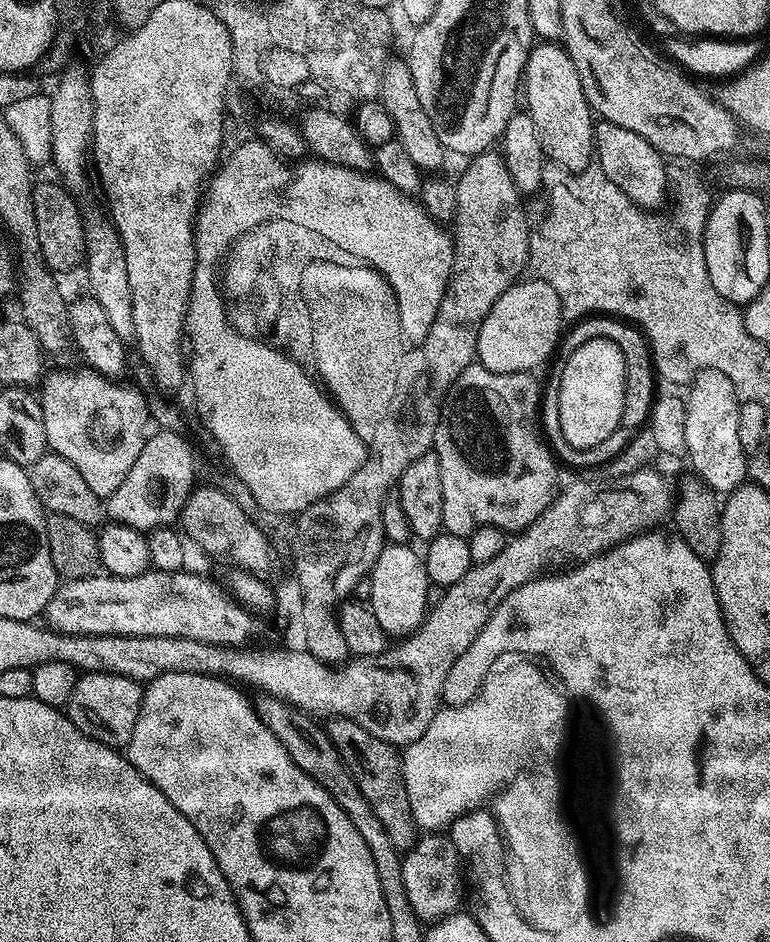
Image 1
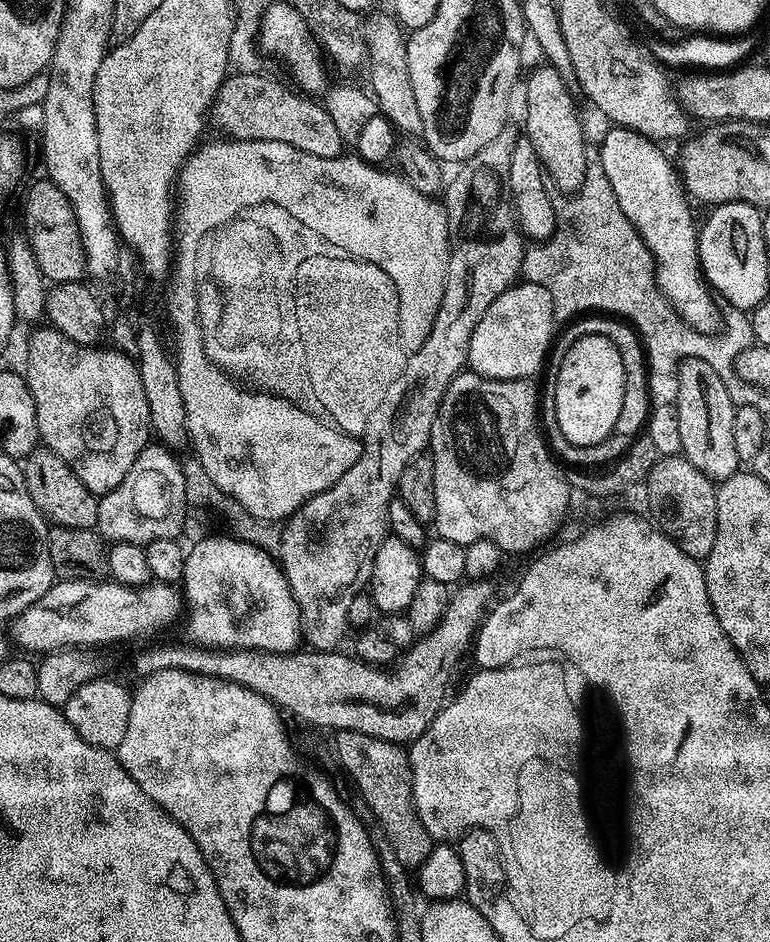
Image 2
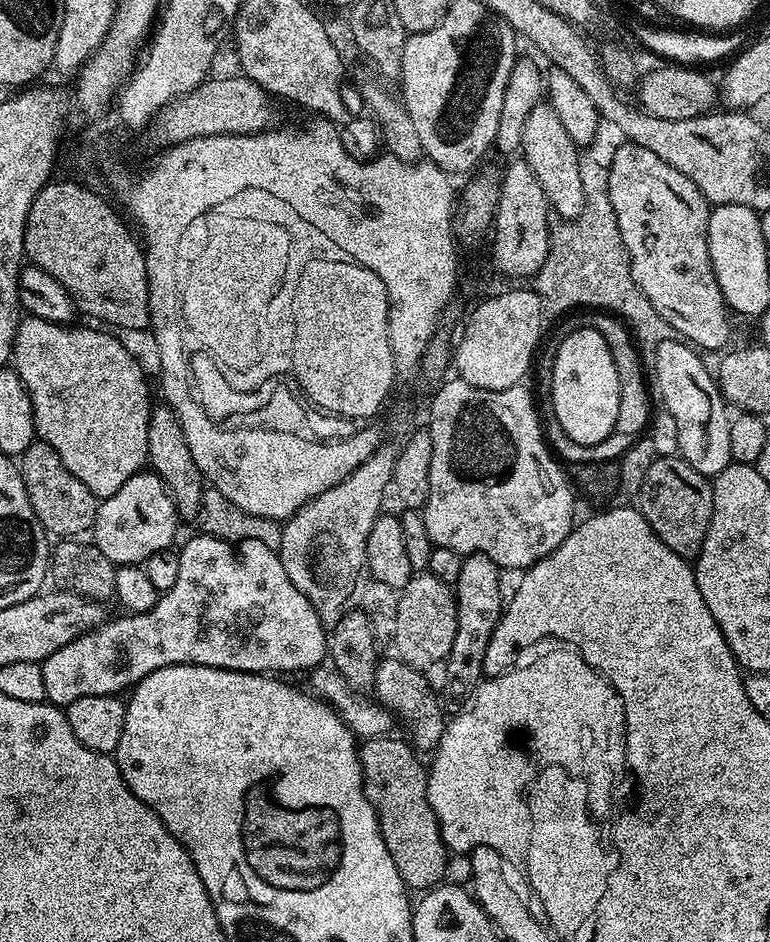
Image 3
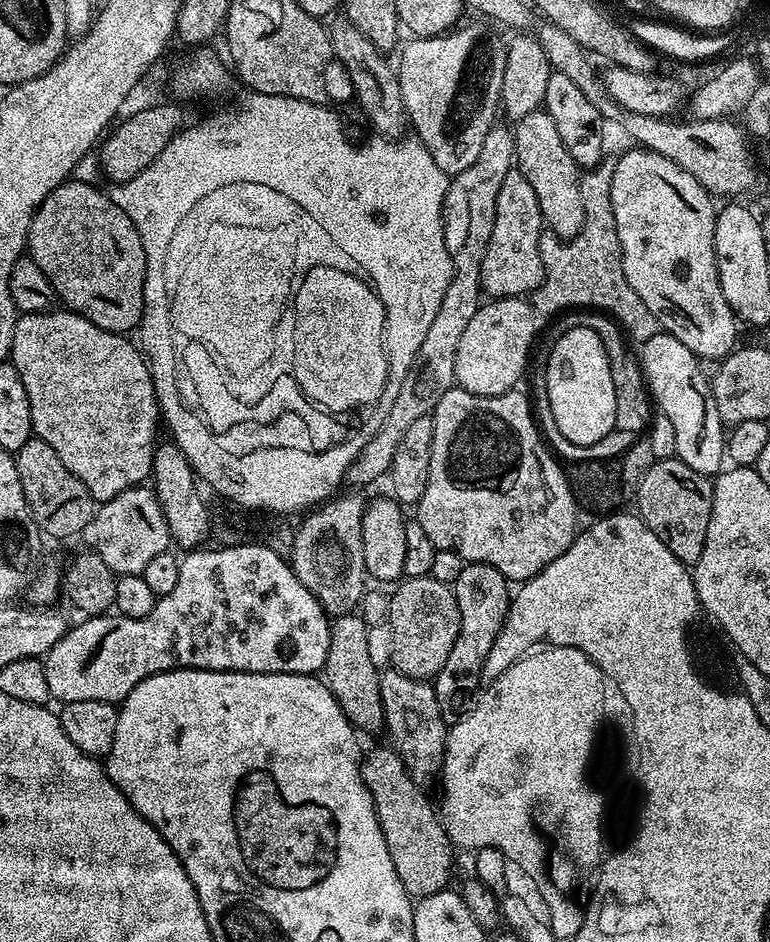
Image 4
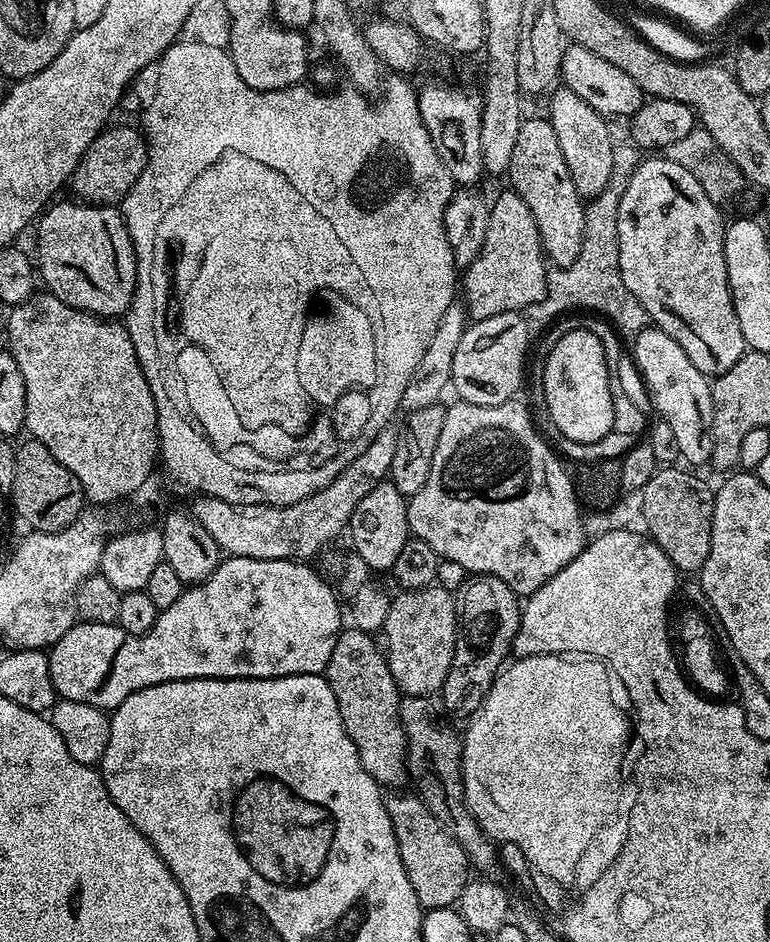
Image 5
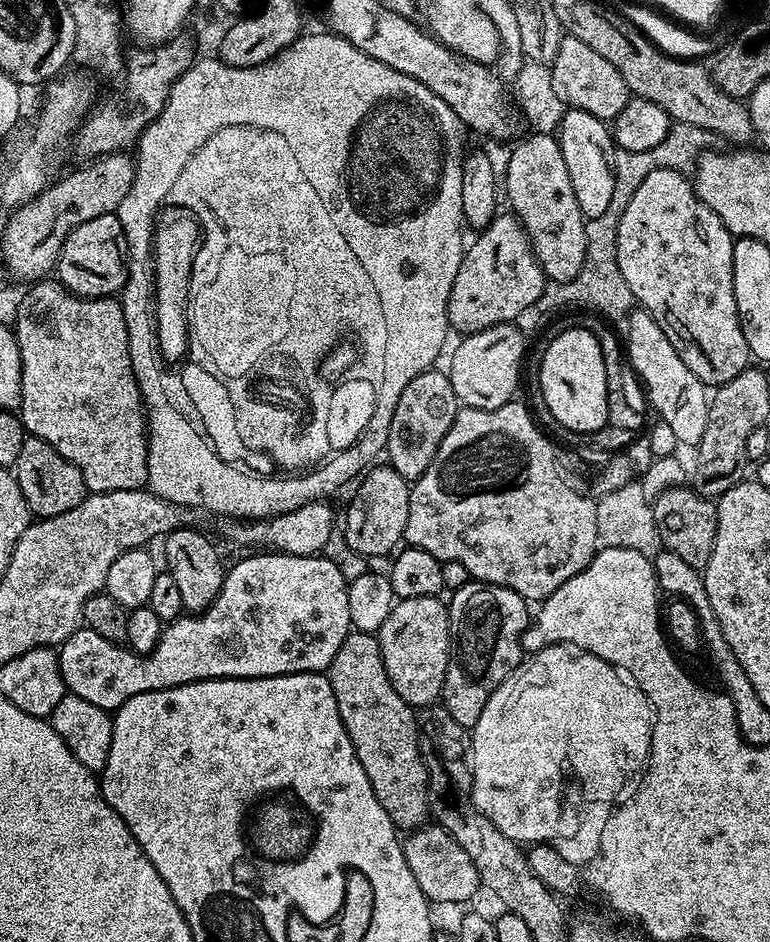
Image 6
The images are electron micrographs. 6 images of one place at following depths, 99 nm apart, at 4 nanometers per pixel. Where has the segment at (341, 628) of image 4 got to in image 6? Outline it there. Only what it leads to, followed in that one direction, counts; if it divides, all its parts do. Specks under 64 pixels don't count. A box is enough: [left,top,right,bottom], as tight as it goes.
[326,632,430,830]

